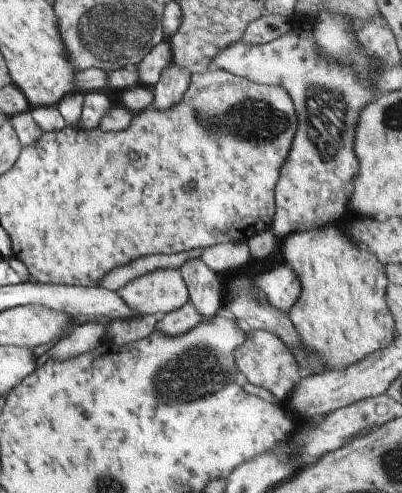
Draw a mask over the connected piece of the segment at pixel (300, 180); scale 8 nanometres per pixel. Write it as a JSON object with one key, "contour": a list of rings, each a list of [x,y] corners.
{"contour":[[[292,28],[266,44],[246,44],[240,39],[230,48],[218,52],[211,65],[234,74],[240,78],[250,80],[261,85],[281,86],[290,94],[294,106],[296,106],[296,134],[292,140],[292,148],[280,168],[280,178],[275,188],[275,215],[272,220],[271,230],[276,236],[288,236],[290,232],[298,233],[300,226],[312,226],[312,224],[324,224],[334,218],[340,218],[350,202],[349,194],[353,180],[359,173],[358,158],[354,154],[354,140],[356,140],[356,122],[360,120],[362,108],[378,100],[379,91],[374,84],[368,82],[368,78],[358,78],[356,72],[350,68],[344,68],[342,62],[338,62],[334,56],[326,58],[318,50],[318,44],[310,38],[310,30],[302,30],[296,34]]]}

